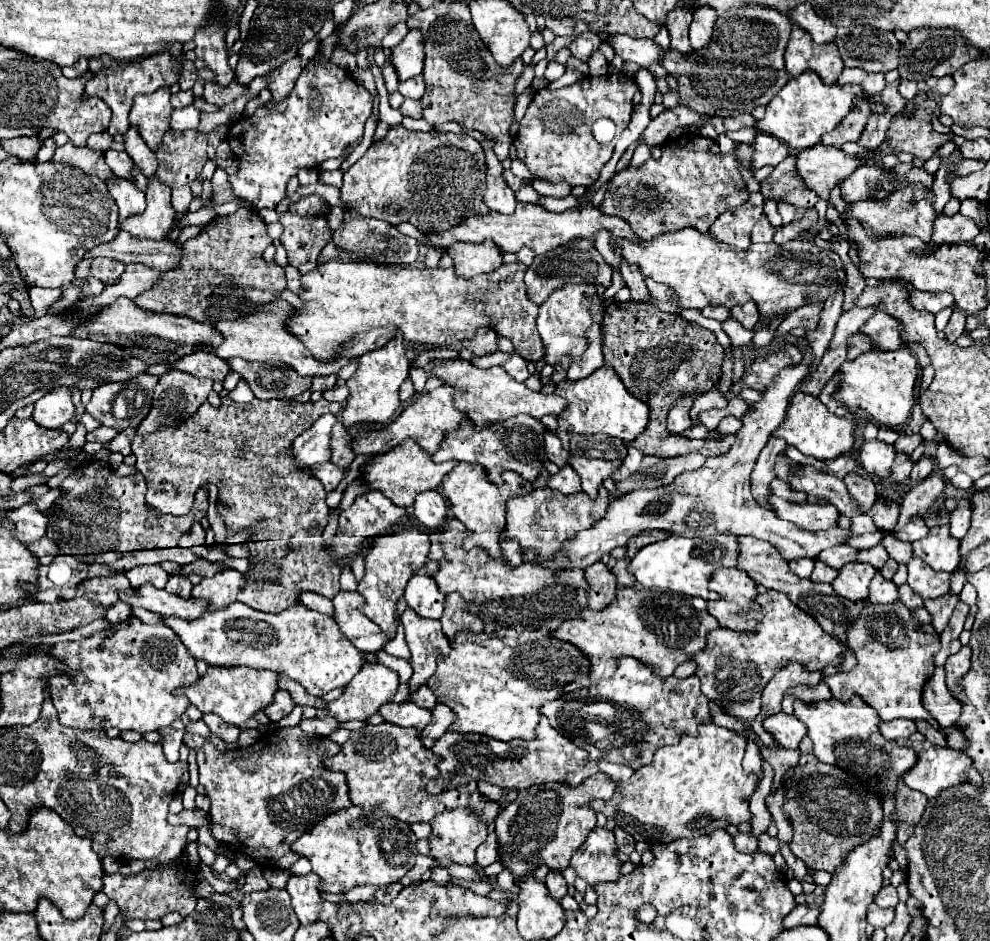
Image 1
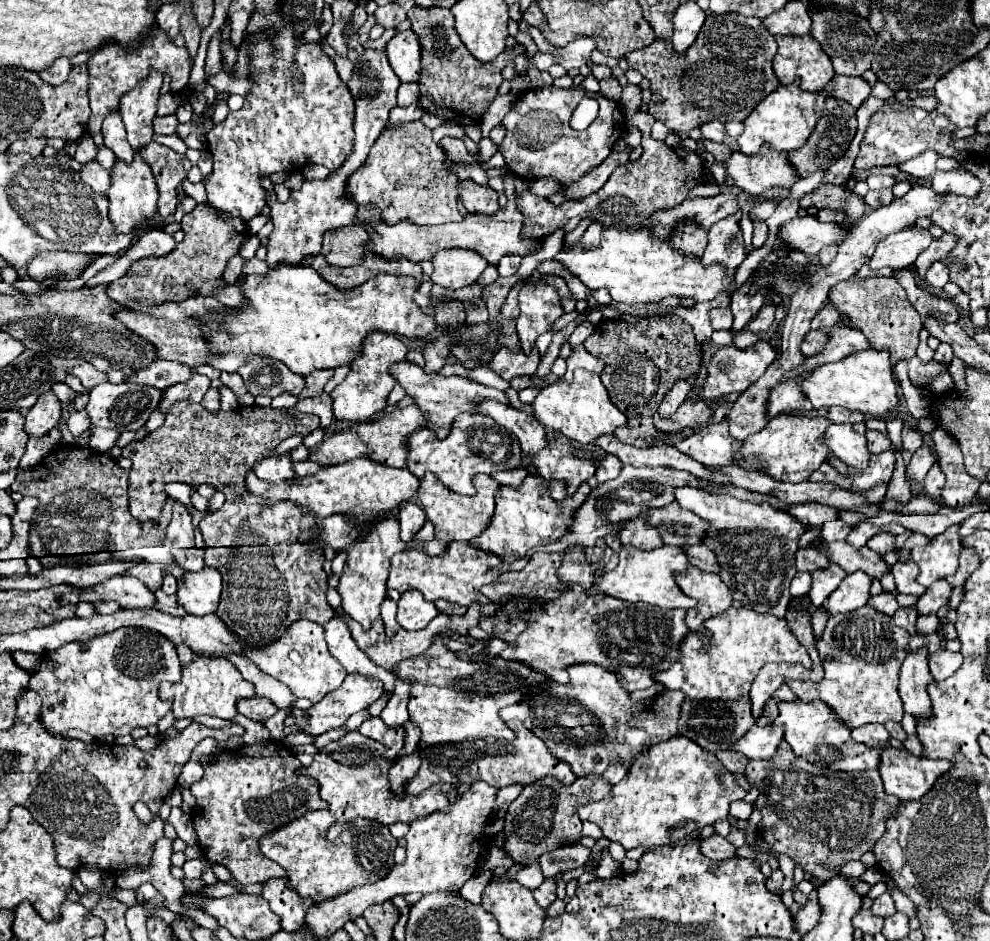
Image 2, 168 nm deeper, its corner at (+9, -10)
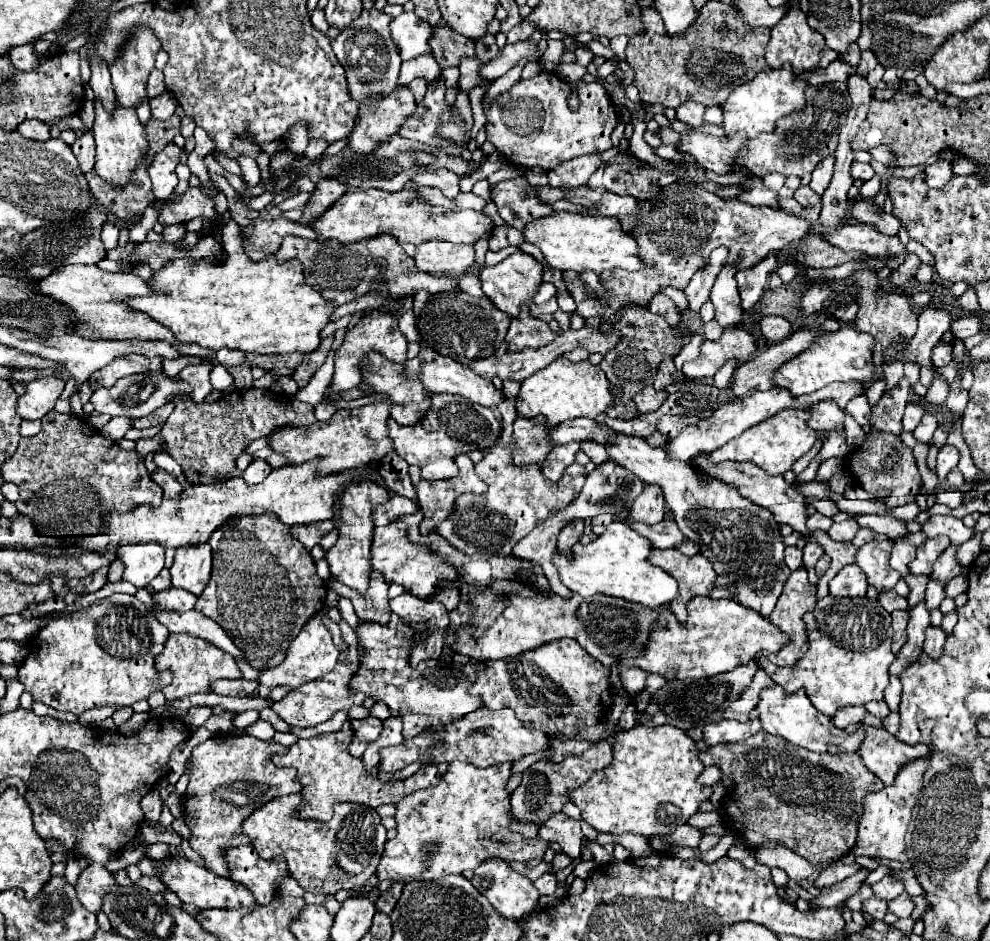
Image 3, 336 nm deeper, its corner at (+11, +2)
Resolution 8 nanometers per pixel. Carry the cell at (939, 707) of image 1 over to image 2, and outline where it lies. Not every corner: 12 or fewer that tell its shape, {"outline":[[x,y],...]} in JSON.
{"outline":[[927,646],[907,654],[899,696],[905,712],[929,716]]}

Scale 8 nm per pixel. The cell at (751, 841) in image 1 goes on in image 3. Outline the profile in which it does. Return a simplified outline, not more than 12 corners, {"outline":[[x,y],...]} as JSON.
{"outline":[[683,824],[673,834],[661,836],[673,846],[699,846],[705,832]]}

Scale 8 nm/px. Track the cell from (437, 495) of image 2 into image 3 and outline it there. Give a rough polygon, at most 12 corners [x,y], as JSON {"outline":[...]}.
{"outline":[[467,454],[455,458],[459,474],[449,480],[423,480],[409,466],[421,512],[443,522],[461,494],[483,494]]}

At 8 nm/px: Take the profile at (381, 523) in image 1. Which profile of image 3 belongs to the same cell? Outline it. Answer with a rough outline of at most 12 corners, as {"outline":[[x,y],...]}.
{"outline":[[333,520],[293,526],[291,532],[311,550],[335,528]]}

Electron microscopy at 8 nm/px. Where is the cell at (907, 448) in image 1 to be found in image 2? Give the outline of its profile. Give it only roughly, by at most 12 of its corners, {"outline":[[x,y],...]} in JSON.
{"outline":[[903,428],[903,448],[915,452],[923,444],[919,430]]}

